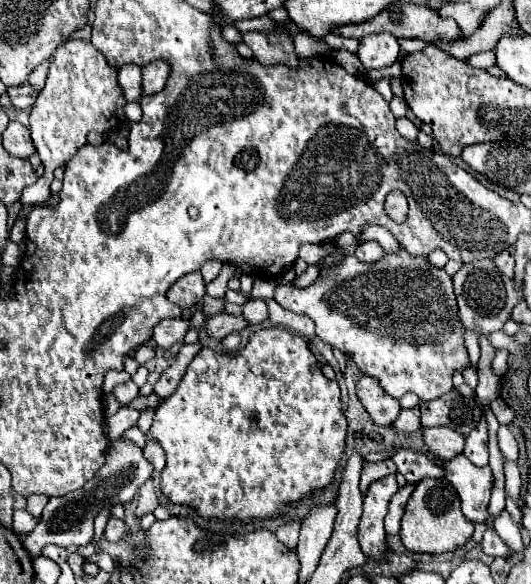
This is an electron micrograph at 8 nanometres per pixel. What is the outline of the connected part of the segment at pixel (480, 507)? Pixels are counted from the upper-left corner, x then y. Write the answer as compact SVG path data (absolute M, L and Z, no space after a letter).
M459 455L445 463L445 479L455 487L463 515L473 523L487 523L493 487L491 469L487 465L477 467L465 455Z

